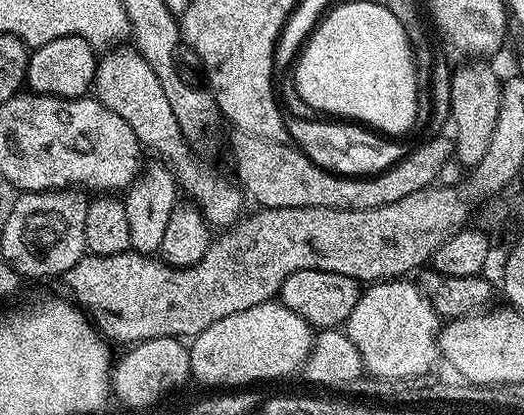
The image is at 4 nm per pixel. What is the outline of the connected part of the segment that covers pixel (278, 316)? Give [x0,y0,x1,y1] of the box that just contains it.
[188,300,314,388]

